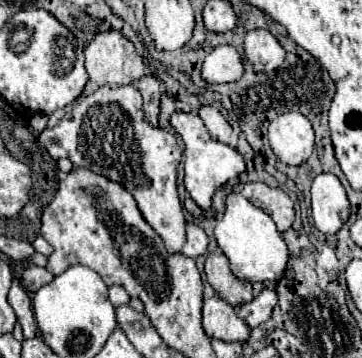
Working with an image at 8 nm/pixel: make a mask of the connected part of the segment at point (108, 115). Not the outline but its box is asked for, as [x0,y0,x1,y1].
[37,85,185,253]

